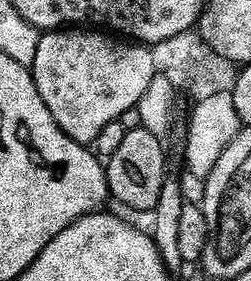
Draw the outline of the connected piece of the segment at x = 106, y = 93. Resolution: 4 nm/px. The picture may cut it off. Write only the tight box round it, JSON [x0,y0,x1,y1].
[28,26,156,142]

